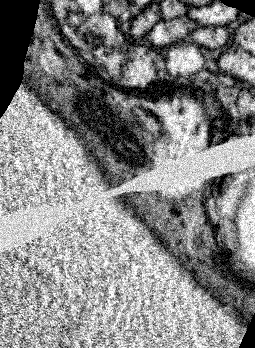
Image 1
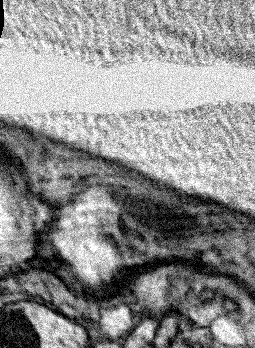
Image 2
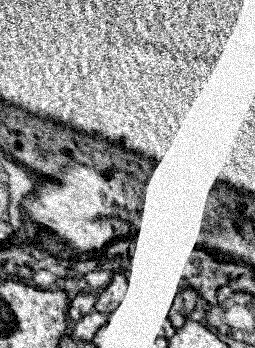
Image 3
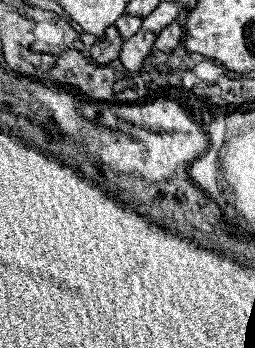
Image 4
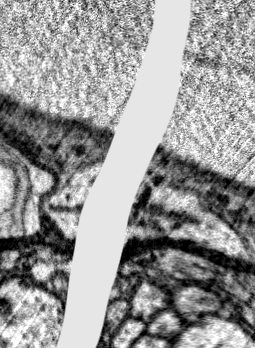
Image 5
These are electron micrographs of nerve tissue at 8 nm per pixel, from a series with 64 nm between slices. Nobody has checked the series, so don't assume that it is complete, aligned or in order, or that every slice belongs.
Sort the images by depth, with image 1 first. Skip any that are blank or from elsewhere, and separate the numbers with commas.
1, 2, 3, 4, 5

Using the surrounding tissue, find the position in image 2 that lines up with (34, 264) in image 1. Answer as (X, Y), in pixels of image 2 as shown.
(184, 43)

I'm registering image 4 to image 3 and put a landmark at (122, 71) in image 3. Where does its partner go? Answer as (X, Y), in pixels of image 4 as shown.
(101, 269)

